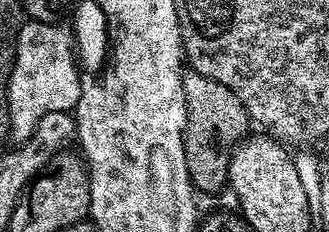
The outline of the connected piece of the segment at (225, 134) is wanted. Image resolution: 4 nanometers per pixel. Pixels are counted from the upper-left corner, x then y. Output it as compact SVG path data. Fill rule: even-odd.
M195 71L185 72L183 78L188 116L184 128L186 167L193 186L201 194L204 192L216 195L228 185L228 168L233 149L245 140L249 132L247 131L248 125L250 126L248 110L240 102L238 95L230 91L230 87L222 87L222 83L214 79L204 77Z

